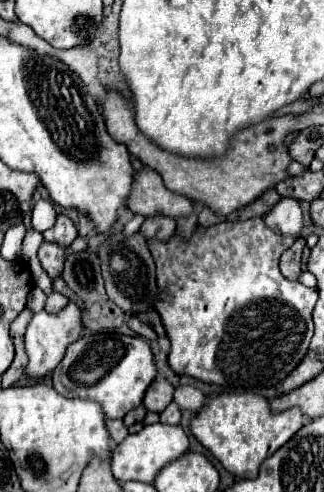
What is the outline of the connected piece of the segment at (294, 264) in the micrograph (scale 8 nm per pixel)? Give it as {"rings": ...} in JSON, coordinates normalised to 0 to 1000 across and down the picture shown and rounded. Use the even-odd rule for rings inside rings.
{"rings":[[[941,484],[910,488],[910,496],[867,516],[861,545],[867,545],[867,557],[880,565],[917,569],[929,561],[929,516],[935,516],[935,504],[941,504]]]}

